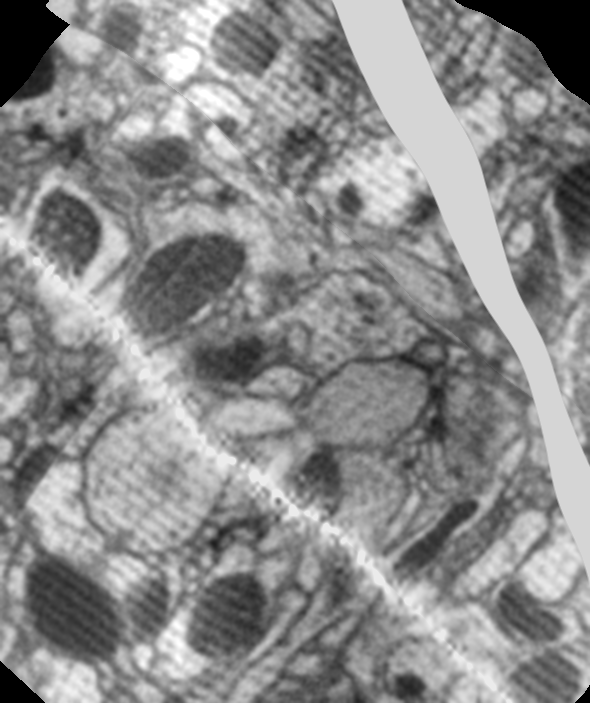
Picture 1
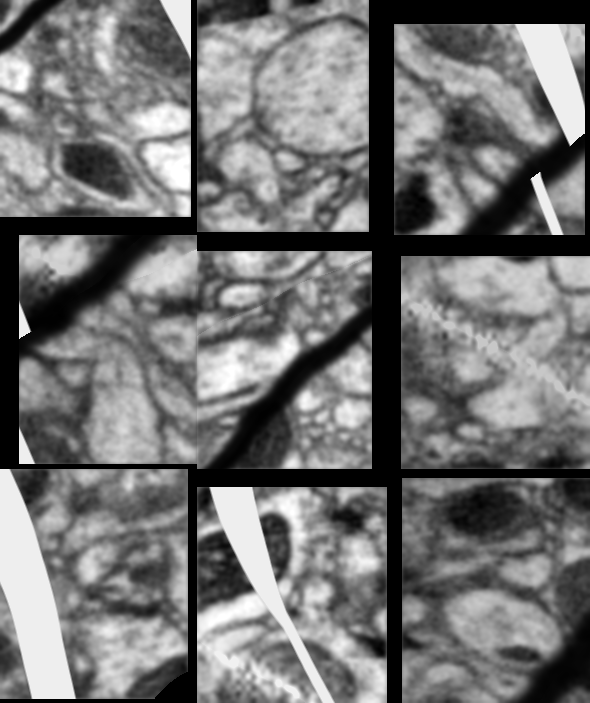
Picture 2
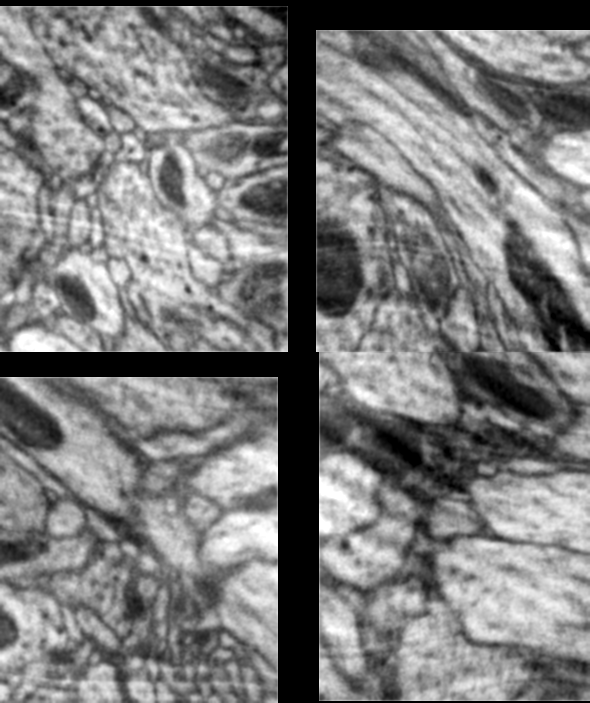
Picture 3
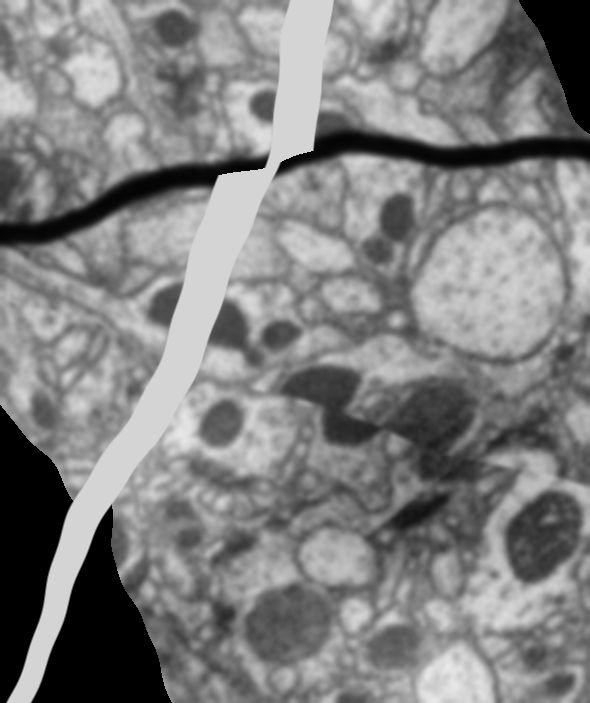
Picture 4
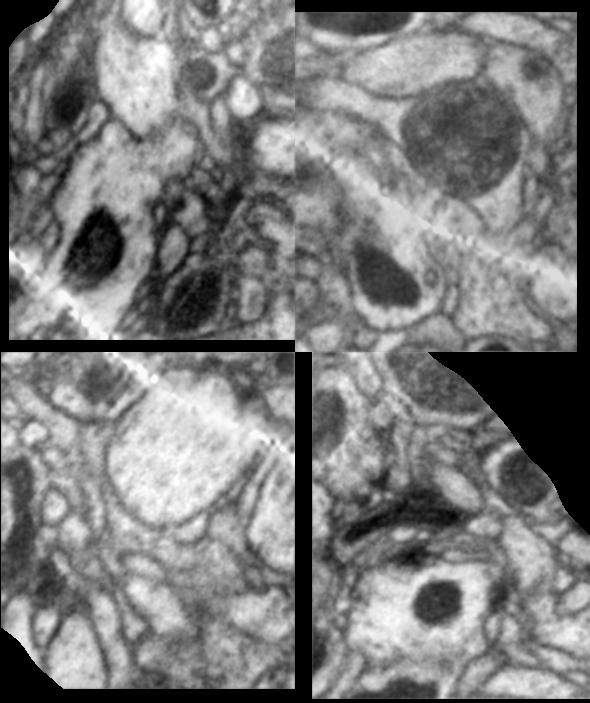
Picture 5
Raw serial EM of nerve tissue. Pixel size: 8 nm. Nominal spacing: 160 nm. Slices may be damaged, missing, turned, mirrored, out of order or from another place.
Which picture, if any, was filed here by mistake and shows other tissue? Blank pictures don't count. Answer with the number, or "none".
3

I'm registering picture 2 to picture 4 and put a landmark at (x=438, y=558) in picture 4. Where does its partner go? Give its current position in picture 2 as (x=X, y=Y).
(x=355, y=590)

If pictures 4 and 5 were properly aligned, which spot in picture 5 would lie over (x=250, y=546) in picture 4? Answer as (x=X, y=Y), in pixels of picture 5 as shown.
(x=361, y=498)

